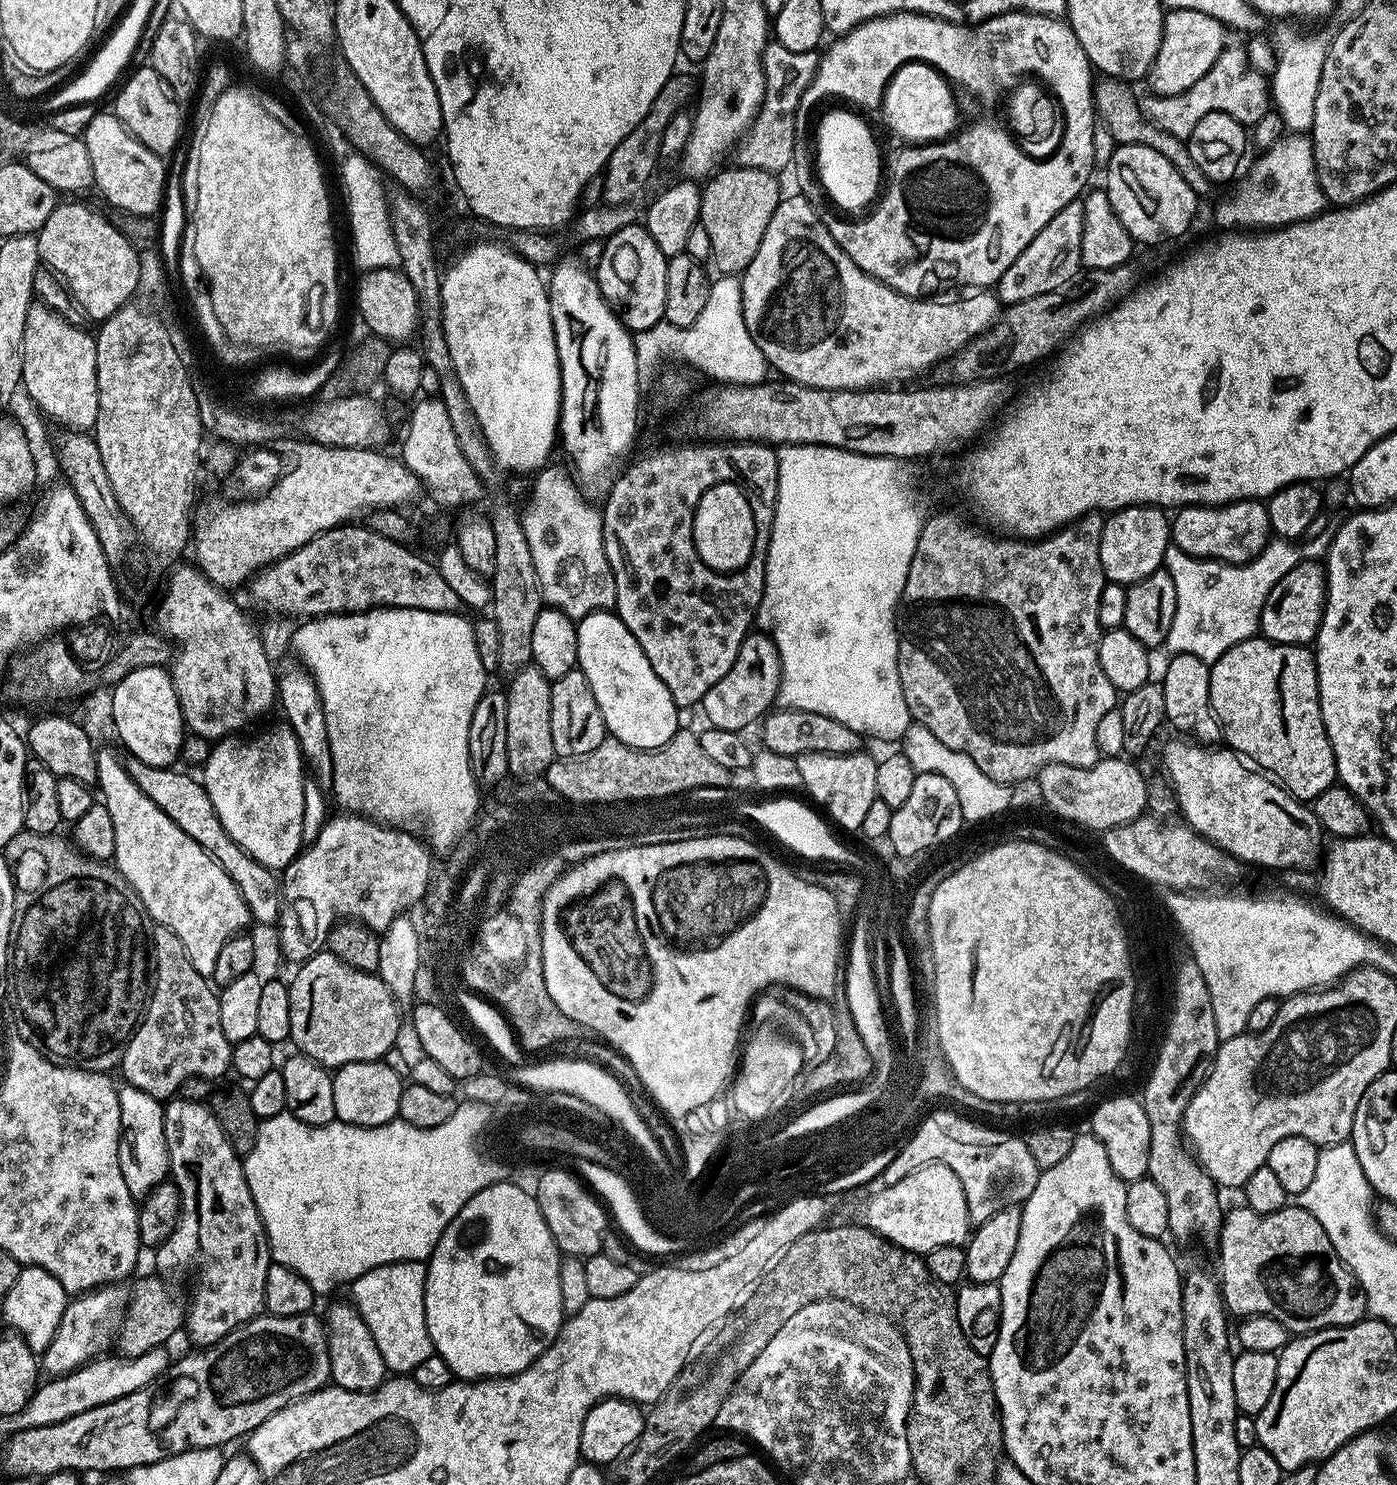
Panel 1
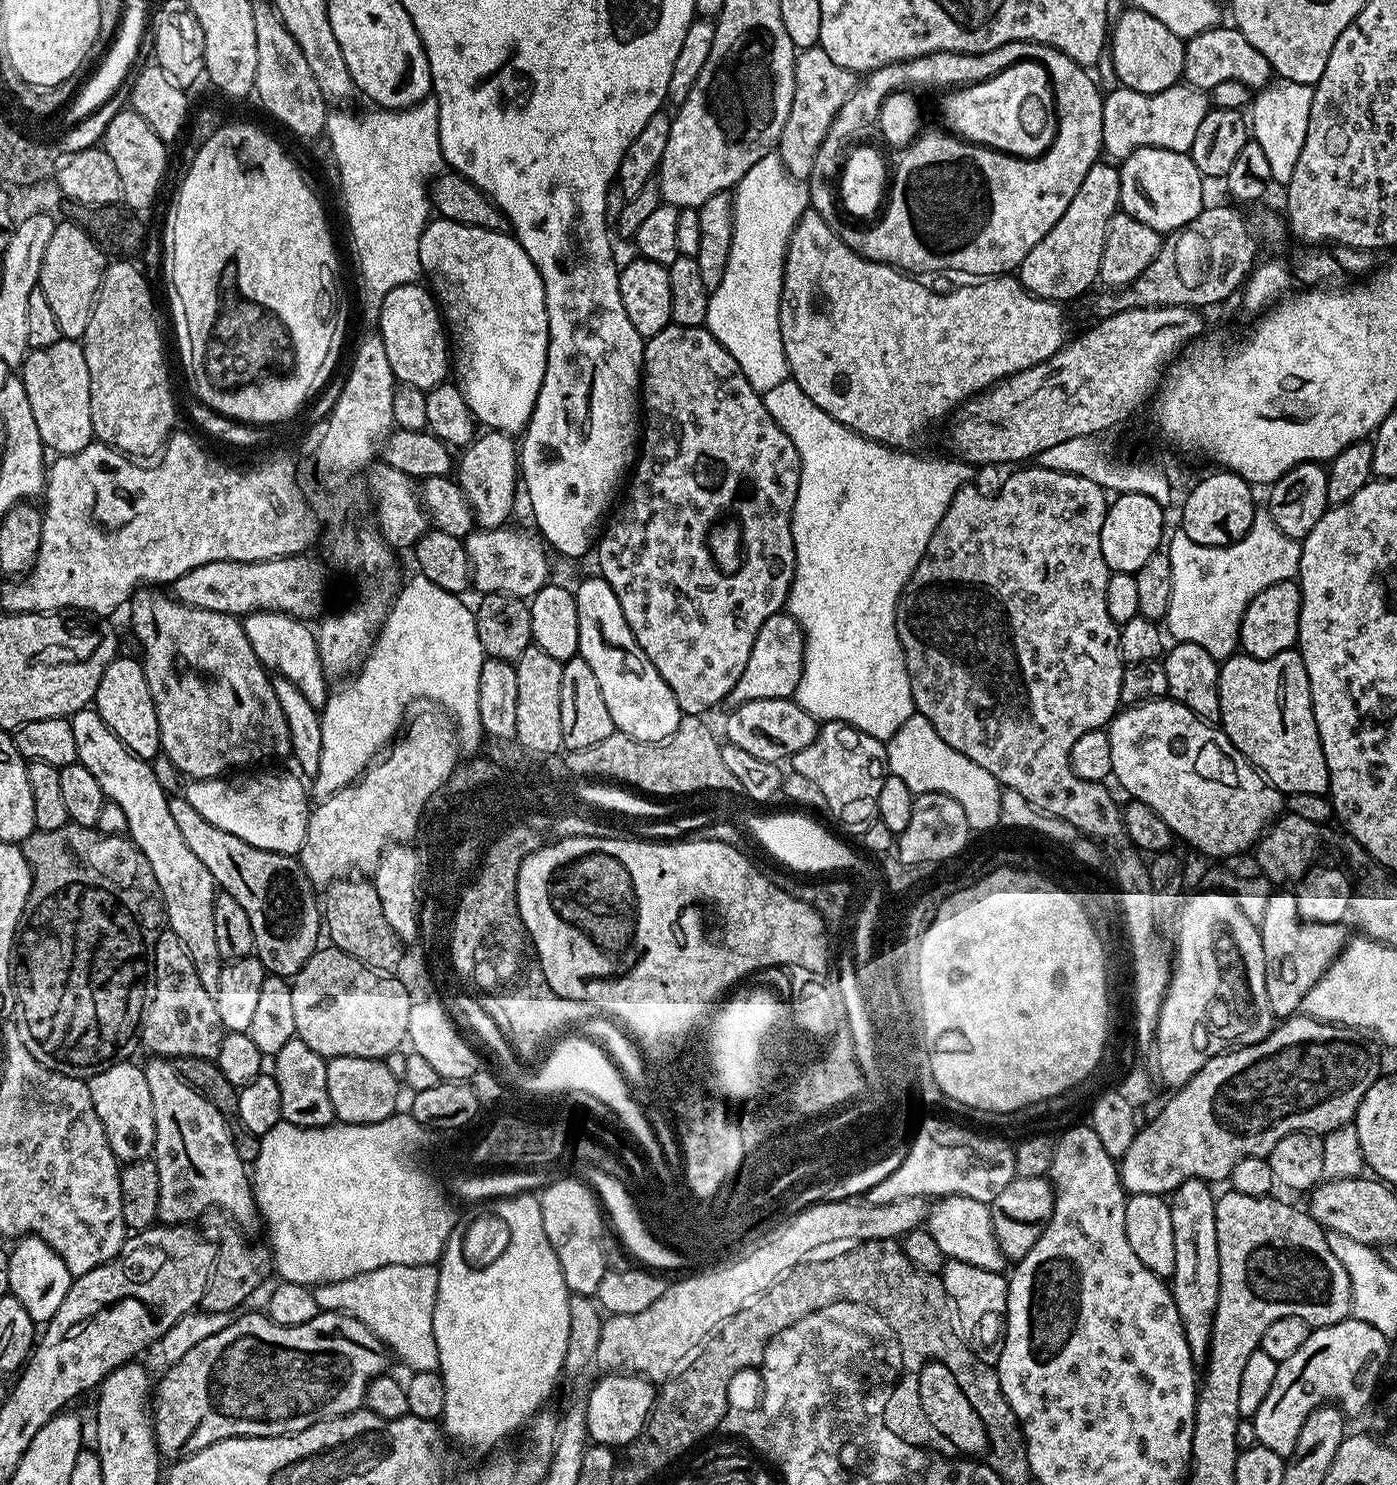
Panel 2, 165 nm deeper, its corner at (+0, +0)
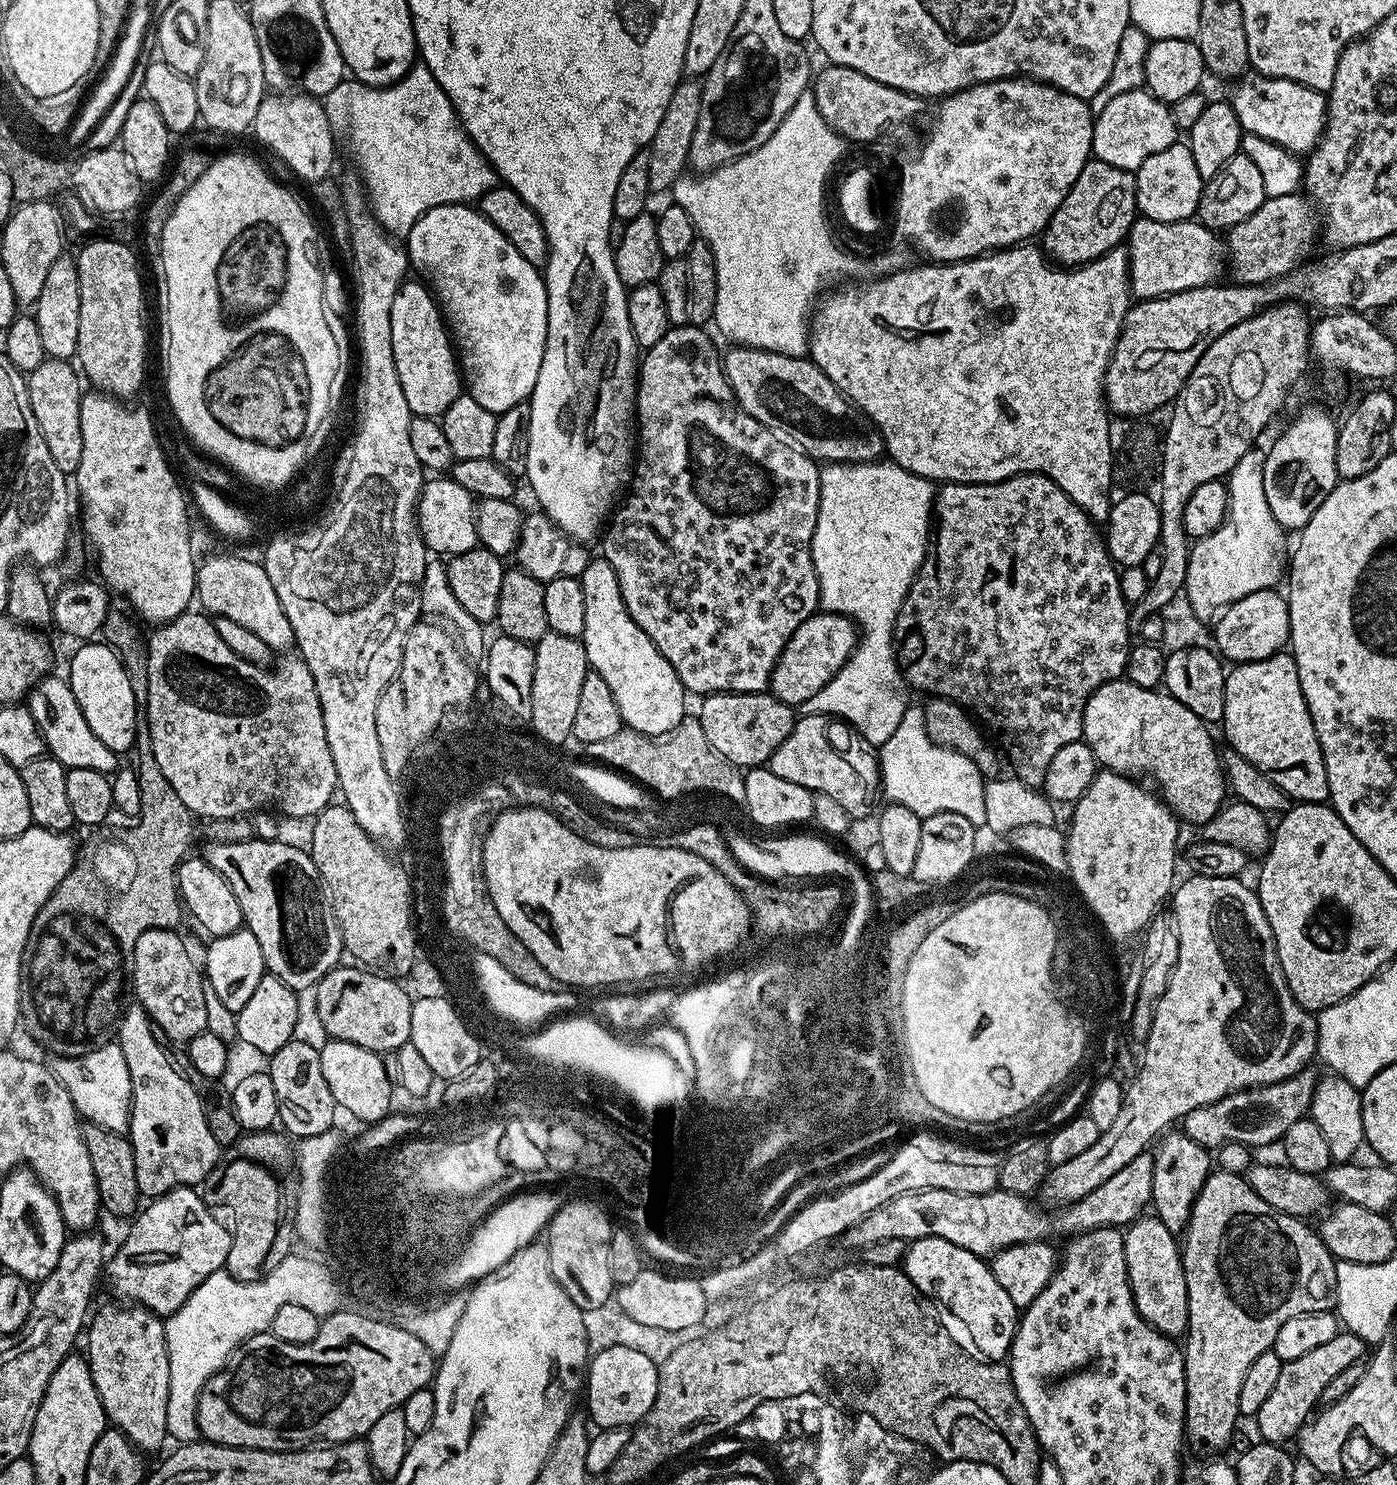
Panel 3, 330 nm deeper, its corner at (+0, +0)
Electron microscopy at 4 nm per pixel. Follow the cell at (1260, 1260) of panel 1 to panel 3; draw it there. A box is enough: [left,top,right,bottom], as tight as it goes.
[1182,1170,1337,1454]

